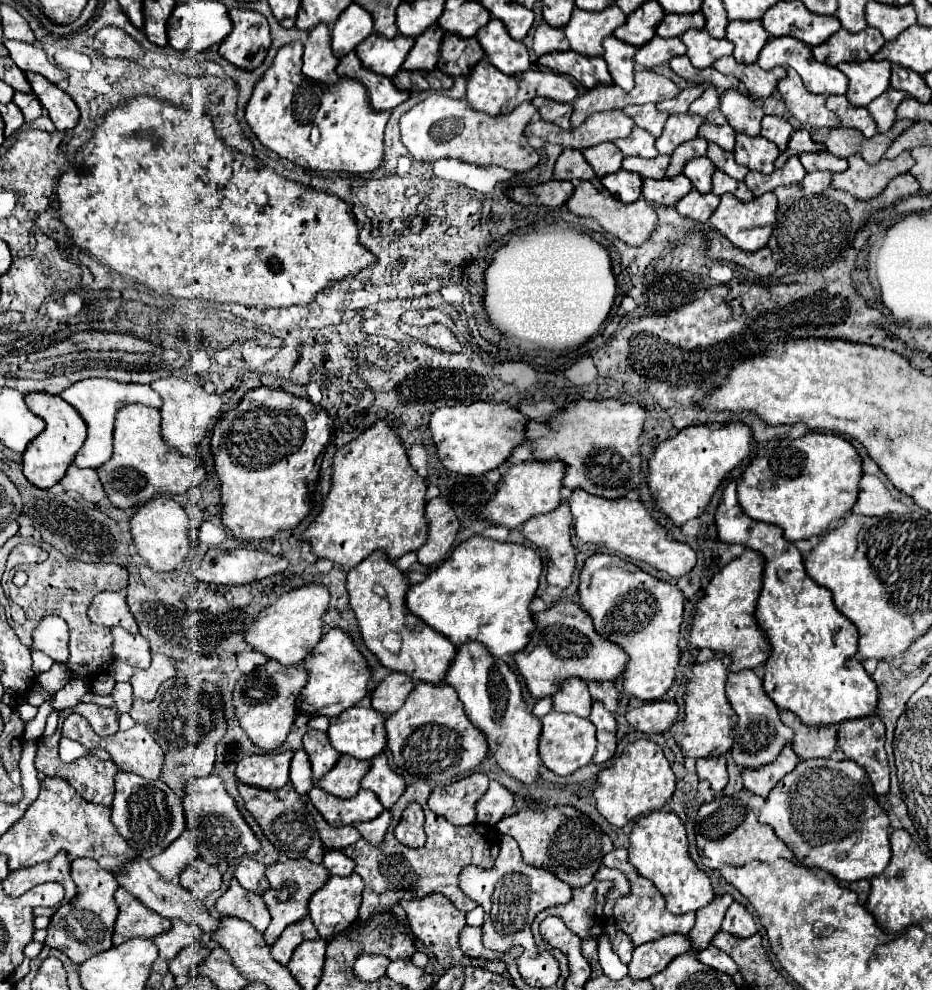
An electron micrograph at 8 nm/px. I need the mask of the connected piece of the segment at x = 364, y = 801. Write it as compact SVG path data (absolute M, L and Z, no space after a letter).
M312 786L308 796L310 796L310 802L326 818L330 826L346 826L360 820L368 822L380 816L384 810L382 804L378 802L378 796L370 790L360 790L358 796L350 800L342 800L318 786Z

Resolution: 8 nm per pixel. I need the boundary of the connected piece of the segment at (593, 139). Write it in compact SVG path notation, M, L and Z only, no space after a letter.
M606 110L596 112L582 122L582 126L572 130L562 130L552 122L530 122L528 134L544 138L546 142L568 146L568 148L590 148L602 142L614 142L618 138L626 138L634 126L634 120L626 116L622 110Z

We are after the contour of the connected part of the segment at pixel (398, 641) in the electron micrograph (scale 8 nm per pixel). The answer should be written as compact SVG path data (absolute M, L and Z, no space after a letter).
M374 552L348 572L350 608L356 616L364 646L378 658L384 668L402 672L412 680L438 686L444 684L444 676L456 656L456 648L446 636L440 636L406 608L404 600L408 586L410 584L406 582L404 572L396 570L396 566L388 562L382 552Z

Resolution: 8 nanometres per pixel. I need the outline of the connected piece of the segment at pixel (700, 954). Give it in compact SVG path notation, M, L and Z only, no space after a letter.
M708 946L708 948L704 948L704 950L698 950L696 952L696 958L702 962L702 964L706 964L706 966L710 966L710 968L714 968L714 970L718 970L718 972L724 972L724 974L736 974L738 972L738 968L734 966L734 962L728 958L728 954L722 954L722 950L718 950L716 946Z

